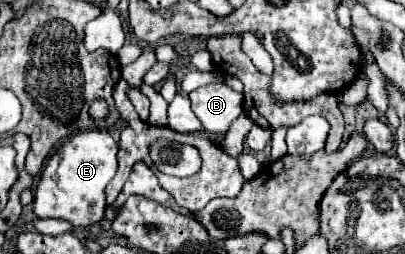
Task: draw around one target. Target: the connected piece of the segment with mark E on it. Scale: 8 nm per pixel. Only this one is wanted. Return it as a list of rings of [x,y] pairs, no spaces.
[[[107,131],[75,133],[63,141],[49,157],[41,179],[35,187],[33,213],[39,219],[65,219],[75,227],[87,227],[99,223],[105,215],[105,187],[117,171],[117,141]]]

